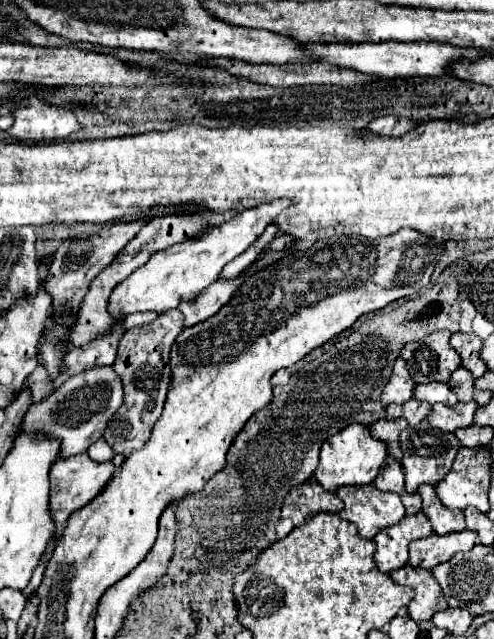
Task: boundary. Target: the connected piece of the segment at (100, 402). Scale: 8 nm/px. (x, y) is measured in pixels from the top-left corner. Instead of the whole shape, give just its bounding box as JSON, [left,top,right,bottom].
[21,367,123,457]

